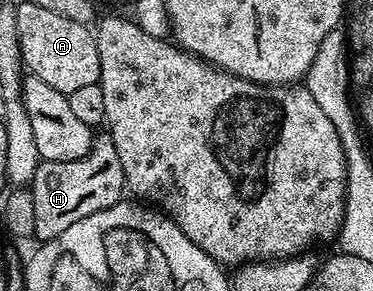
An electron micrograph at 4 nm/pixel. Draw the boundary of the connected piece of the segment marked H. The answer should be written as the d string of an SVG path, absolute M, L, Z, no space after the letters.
M97 135L91 150L82 158L74 158L74 162L43 161L34 174L30 191L34 198L34 236L40 242L58 238L62 230L74 226L81 218L121 203L120 195L125 195L126 185L112 137Z

